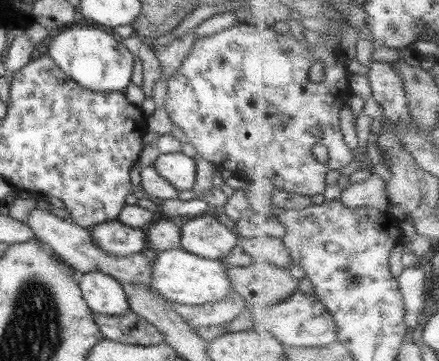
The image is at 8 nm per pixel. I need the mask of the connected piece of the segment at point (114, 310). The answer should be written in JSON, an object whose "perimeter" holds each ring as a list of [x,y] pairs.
{"perimeter":[[[95,269],[79,274],[77,281],[89,310],[115,316],[128,309],[127,293],[112,276]]]}

